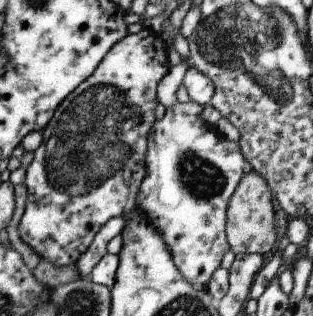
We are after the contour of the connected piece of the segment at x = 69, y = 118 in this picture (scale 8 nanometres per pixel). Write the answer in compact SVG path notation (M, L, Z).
M144 28L136 34L127 35L124 39L118 40L102 59L96 71L92 73L86 81L74 90L56 108L54 117L50 119L48 125L41 130L42 142L34 150L34 158L27 168L24 184L26 185L27 199L25 211L18 223L18 233L24 243L31 247L41 259L46 259L55 265L72 265L76 259L88 249L98 230L113 217L126 218L136 210L136 200L140 184L146 177L145 157L148 151L148 133L151 133L152 125L156 121L154 108L157 102L157 85L169 71L168 45L162 40L160 33L156 33L149 28Z

